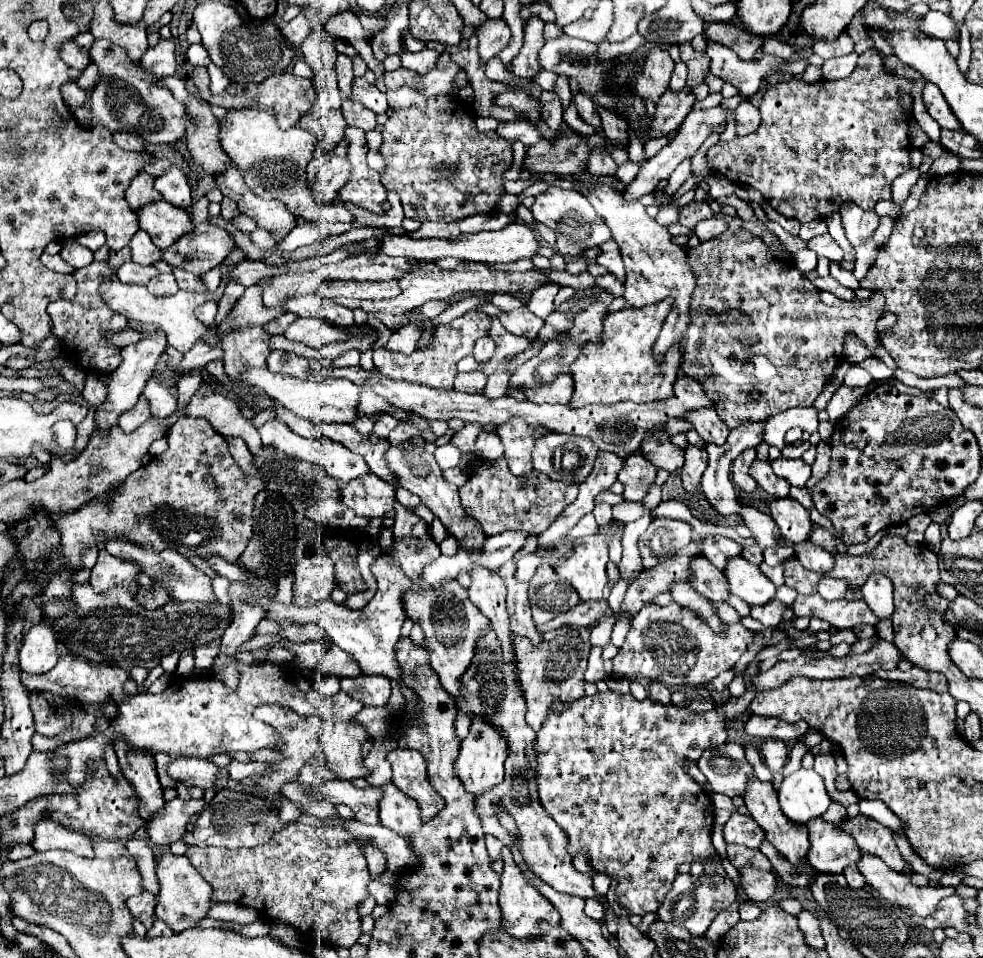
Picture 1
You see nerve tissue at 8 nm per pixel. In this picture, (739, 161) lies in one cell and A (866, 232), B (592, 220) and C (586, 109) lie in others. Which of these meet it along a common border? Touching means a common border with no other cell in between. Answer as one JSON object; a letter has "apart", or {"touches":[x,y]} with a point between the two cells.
{"A":{"touches":[856,205]},"B":"apart","C":"apart"}

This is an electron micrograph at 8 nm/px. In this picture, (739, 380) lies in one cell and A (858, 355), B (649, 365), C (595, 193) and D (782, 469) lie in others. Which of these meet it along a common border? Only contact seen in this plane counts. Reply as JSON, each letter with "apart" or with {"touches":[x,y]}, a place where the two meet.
{"A":{"touches":[861,342]},"B":{"touches":[682,356]},"C":{"touches":[690,294]},"D":"apart"}

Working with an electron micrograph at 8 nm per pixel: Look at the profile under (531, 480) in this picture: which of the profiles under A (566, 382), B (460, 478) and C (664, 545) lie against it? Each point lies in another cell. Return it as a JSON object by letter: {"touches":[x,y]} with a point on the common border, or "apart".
{"A":"apart","B":{"touches":[466,480]},"C":"apart"}

